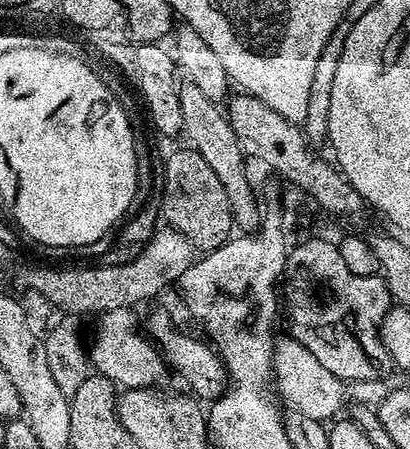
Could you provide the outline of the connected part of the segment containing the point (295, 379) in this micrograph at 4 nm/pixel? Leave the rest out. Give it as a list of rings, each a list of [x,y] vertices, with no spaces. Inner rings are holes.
[[[291,336],[276,338],[276,349],[272,351],[272,372],[274,387],[276,386],[285,402],[283,405],[289,410],[297,410],[322,423],[327,423],[339,415],[336,413],[343,408],[348,394],[352,397],[353,403],[376,408],[390,391],[389,383],[384,380],[366,380],[365,382],[353,382],[349,385],[338,376],[334,376],[334,372],[329,372],[310,353],[310,348],[302,348],[302,344],[298,344],[298,340]]]

